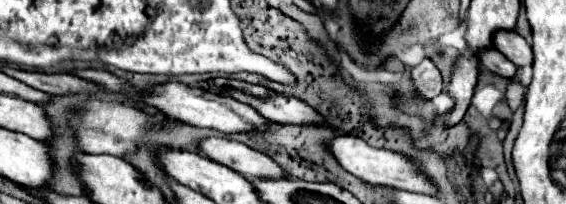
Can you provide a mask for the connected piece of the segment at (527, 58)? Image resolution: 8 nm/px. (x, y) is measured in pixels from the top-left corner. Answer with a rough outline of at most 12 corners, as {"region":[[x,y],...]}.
{"region":[[515,31],[499,33],[495,45],[517,67],[533,65],[533,49]]}

